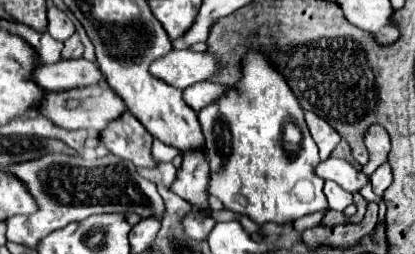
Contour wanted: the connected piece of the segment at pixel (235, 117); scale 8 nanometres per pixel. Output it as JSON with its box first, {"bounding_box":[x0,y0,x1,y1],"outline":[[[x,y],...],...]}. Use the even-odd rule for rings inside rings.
{"bounding_box":[198,52,328,226],"outline":[[[252,52],[242,66],[244,76],[234,90],[198,112],[210,164],[210,194],[220,198],[228,210],[248,216],[258,226],[268,222],[286,226],[298,216],[328,206],[322,192],[324,180],[314,174],[314,166],[320,162],[318,146],[306,128],[296,96],[270,62]],[[288,122],[302,132],[298,146],[286,146],[284,142],[284,126]]]}

